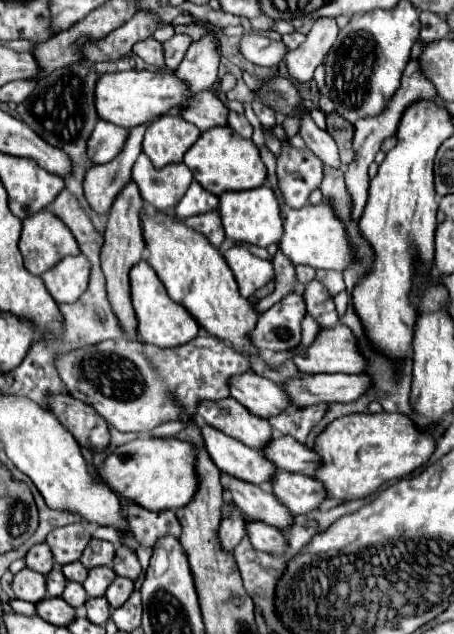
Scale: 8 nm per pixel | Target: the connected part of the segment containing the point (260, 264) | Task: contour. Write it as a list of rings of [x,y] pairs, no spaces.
[[[231,246],[223,252],[233,276],[239,284],[239,294],[243,298],[251,298],[255,290],[263,288],[269,282],[275,282],[275,272],[271,260],[263,260],[253,256],[243,246]]]

